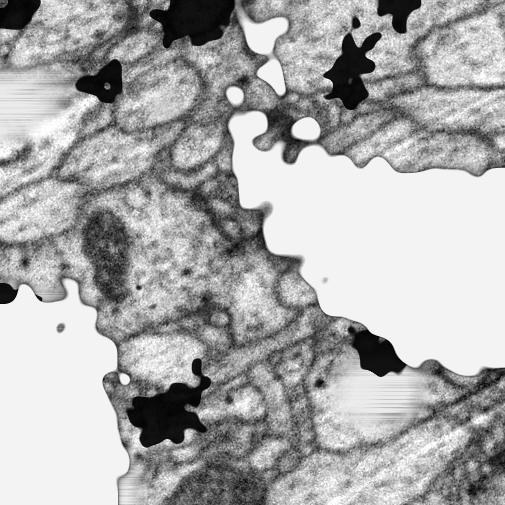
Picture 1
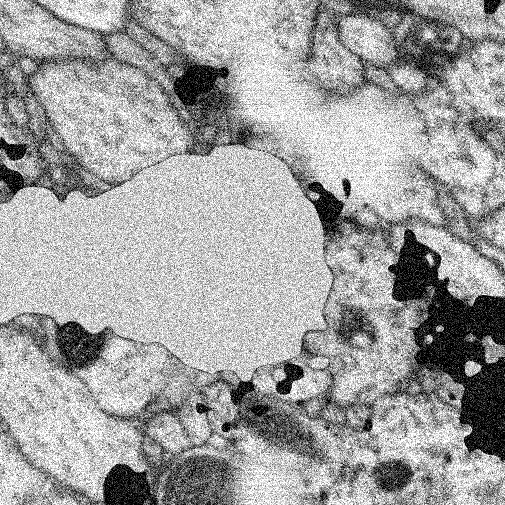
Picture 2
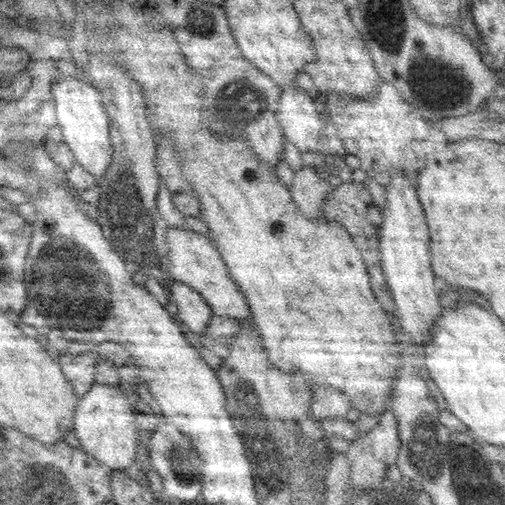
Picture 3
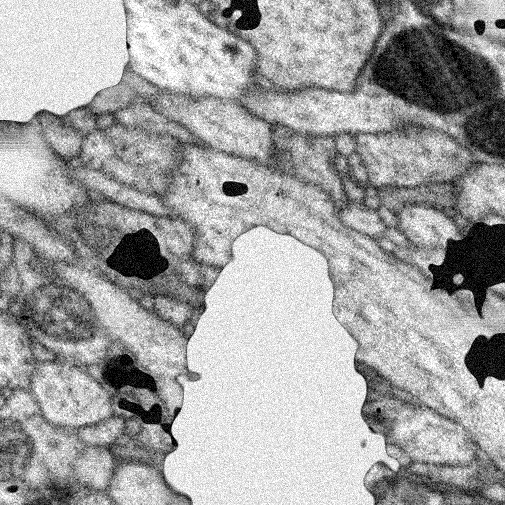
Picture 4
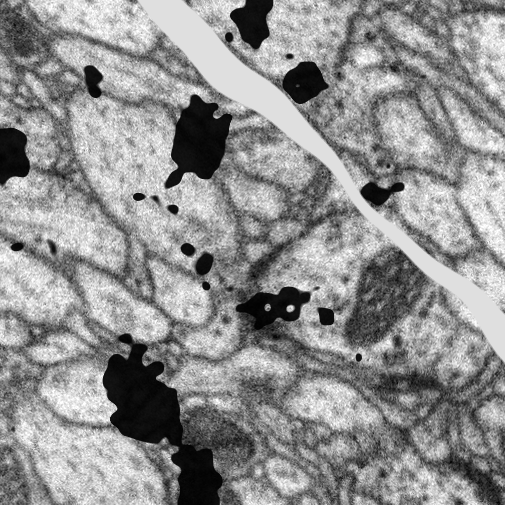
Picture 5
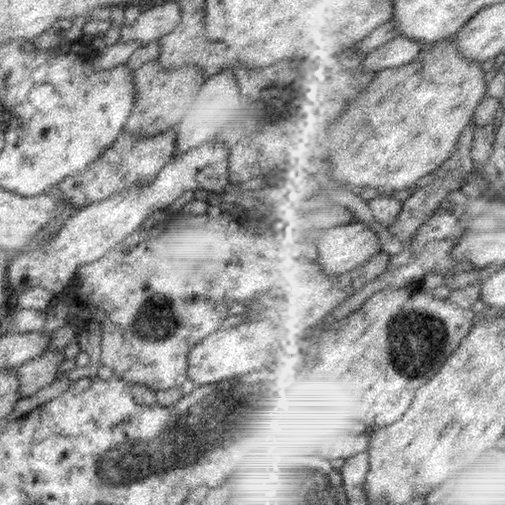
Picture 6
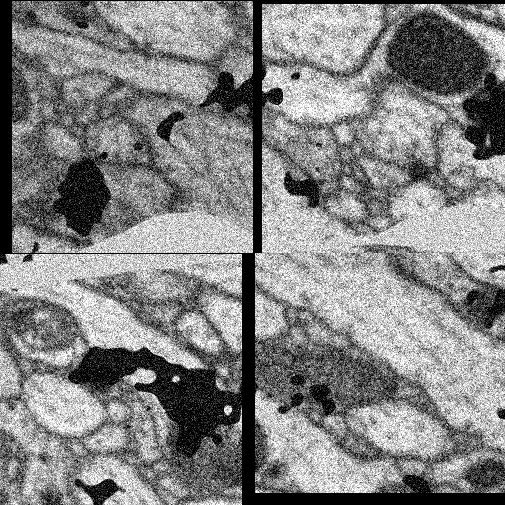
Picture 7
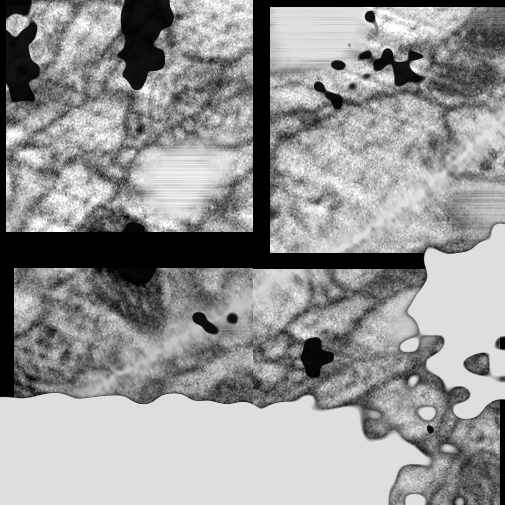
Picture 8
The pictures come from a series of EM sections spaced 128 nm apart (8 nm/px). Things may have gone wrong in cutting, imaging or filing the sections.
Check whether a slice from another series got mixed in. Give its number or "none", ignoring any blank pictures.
none

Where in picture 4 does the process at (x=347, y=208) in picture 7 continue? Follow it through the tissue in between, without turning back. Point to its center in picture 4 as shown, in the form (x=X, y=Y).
(x=364, y=219)

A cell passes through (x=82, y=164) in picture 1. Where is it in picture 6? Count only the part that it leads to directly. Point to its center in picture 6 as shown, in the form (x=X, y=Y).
(x=130, y=162)

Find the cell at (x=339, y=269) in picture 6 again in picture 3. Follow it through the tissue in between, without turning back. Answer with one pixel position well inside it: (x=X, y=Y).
(x=193, y=257)

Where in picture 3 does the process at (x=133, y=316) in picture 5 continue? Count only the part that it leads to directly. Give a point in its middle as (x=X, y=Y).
(x=193, y=310)

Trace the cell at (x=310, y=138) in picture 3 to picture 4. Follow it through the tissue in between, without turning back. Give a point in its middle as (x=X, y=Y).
(x=423, y=225)

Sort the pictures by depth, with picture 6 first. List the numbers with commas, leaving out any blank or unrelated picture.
6, 2, 1, 5, 8, 3, 7, 4

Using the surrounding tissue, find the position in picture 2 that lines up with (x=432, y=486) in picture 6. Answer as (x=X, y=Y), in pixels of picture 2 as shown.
(x=70, y=475)

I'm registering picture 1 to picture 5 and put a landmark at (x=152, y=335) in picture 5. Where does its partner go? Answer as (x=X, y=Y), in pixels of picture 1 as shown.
(x=311, y=336)

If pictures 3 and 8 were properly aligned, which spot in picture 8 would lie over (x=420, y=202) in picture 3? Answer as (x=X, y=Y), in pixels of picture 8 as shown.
(x=211, y=58)

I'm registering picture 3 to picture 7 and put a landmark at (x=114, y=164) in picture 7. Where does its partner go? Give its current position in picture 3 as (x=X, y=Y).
(x=308, y=401)

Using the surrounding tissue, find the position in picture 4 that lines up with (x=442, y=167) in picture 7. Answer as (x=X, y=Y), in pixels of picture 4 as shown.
(x=435, y=188)

